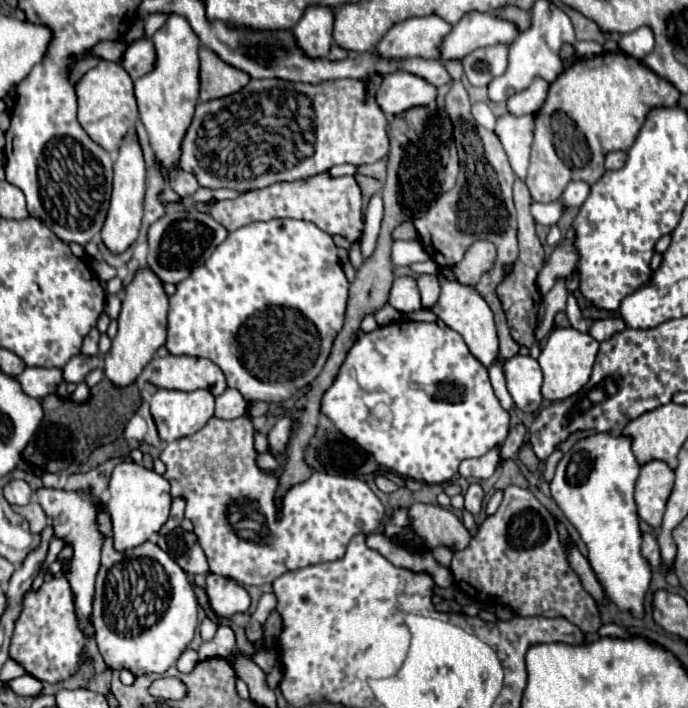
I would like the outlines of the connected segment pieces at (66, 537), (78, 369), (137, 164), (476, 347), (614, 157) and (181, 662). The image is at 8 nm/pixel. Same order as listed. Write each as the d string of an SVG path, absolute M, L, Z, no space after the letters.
M40 488L36 490L36 500L52 518L54 536L62 538L64 544L72 546L72 558L68 560L68 568L62 570L62 576L68 578L72 594L74 594L74 610L78 618L78 628L84 632L92 624L92 600L94 600L94 582L100 568L100 550L104 544L102 532L98 532L96 516L104 512L106 506L92 496L90 490L54 490L54 488Z
M78 354L78 356L74 356L74 358L62 368L62 376L64 376L66 382L78 384L78 382L84 380L84 376L86 376L92 368L98 366L98 362L100 362L98 358L90 358L90 356Z
M134 136L126 138L122 146L118 148L118 158L114 162L114 190L110 196L108 216L100 232L102 242L112 254L126 252L138 238L140 220L142 220L142 204L144 204L144 180L146 180L146 162L144 162L142 148Z
M438 274L440 278L440 298L436 302L436 306L432 308L432 312L452 330L456 330L468 350L484 364L484 366L492 366L494 360L498 358L498 336L496 336L496 326L494 326L494 316L492 316L492 310L490 306L486 304L486 300L478 294L478 290L474 286L466 286L466 284L460 284L458 280L448 280L444 278L442 274Z
M608 152L604 166L606 166L606 170L620 170L624 166L624 162L626 162L626 152Z
M186 650L186 652L178 658L176 668L178 668L180 672L188 674L188 672L192 672L192 670L194 670L194 666L196 666L196 664L198 664L198 654L196 654L194 650Z

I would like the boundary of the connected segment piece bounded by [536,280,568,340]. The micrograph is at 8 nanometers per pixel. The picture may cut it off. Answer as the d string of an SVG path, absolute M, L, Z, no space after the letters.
M556 280L554 288L542 298L540 310L538 310L538 328L536 328L536 340L544 340L552 326L554 326L554 316L560 310L566 310L566 284L564 280Z

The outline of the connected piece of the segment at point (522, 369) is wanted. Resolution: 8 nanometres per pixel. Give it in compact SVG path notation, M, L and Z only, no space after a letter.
M516 354L502 362L504 378L514 404L522 412L536 412L542 404L542 370L532 356Z

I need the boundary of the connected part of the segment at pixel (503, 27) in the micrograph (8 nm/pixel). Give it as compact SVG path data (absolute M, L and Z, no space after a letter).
M470 12L460 22L456 22L448 36L440 42L438 60L440 62L462 62L468 52L492 44L510 44L518 30L514 24L482 12Z

